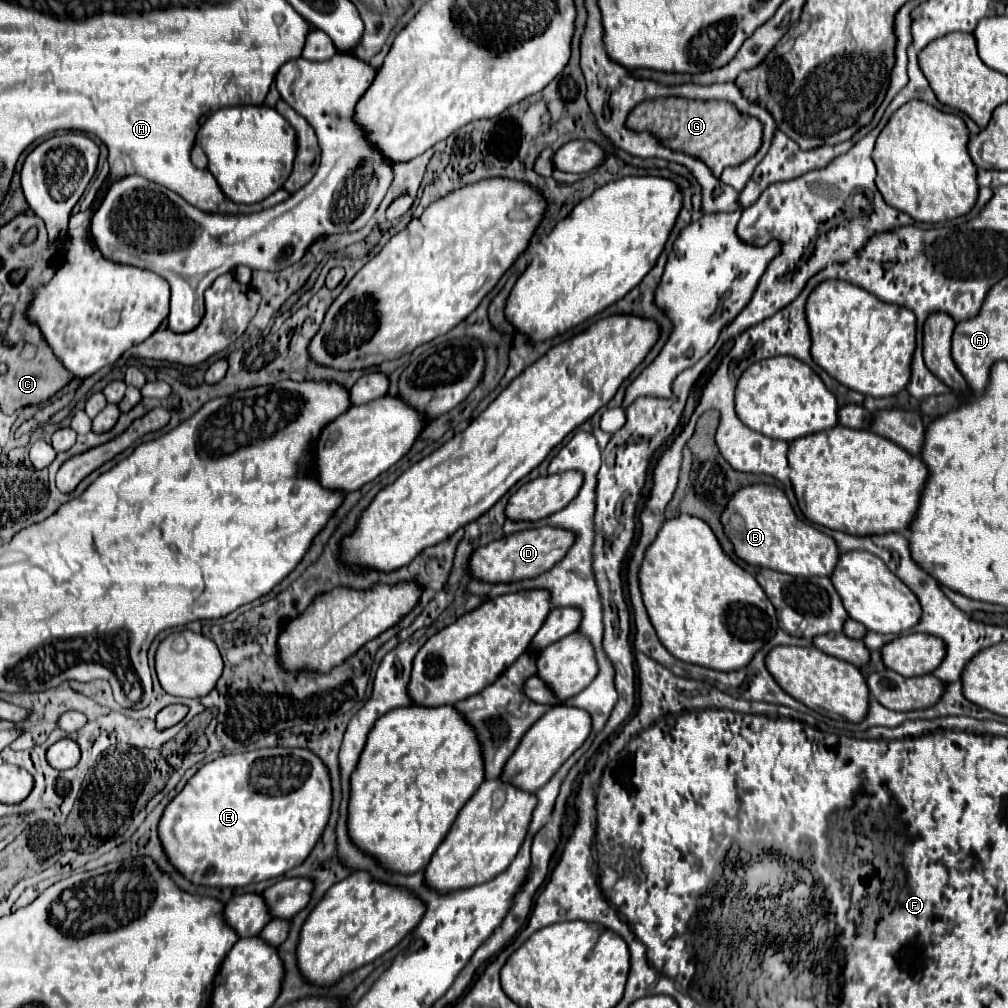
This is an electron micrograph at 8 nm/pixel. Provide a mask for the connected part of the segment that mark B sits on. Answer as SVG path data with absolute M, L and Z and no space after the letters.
M747 485L733 493L721 513L721 525L733 543L735 555L749 565L795 577L829 577L839 557L835 541L813 525L803 523L793 513L785 493L775 485Z

